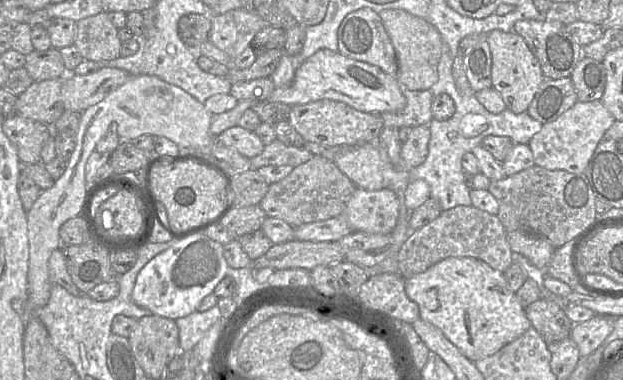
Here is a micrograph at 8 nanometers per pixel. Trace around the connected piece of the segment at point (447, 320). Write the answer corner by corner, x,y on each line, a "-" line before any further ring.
448,257
446,259
443,259
442,261
428,268
423,273
416,274
405,279
405,292
408,298
418,305
420,318
439,328
443,332
444,336
453,345
455,345
469,360
473,362
495,354
505,345
514,341
523,335
529,328
531,328
531,322
525,315
525,308
523,308
523,306
520,304
519,300
516,297
516,294
510,290
505,277
505,273
493,269
480,259
473,257

